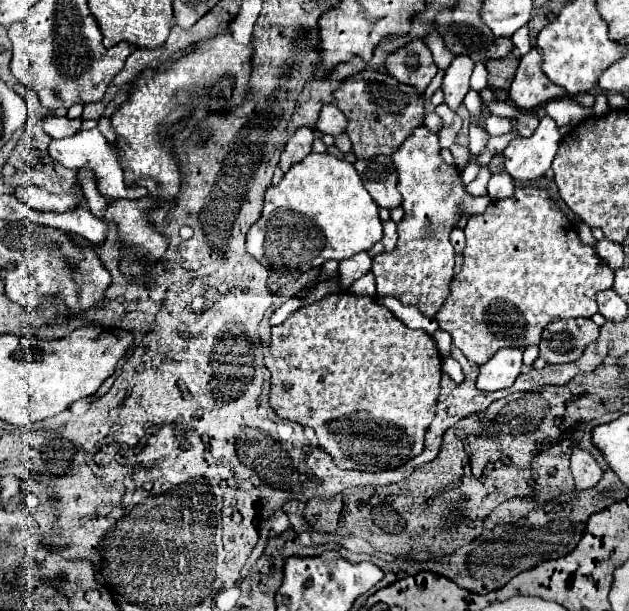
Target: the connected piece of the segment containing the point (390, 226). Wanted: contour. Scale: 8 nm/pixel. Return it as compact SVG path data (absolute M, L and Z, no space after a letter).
M386 221L384 223L384 237L378 243L374 243L374 247L368 251L368 255L374 257L374 255L384 253L384 251L394 251L396 249L396 239L398 239L396 223L394 221Z

